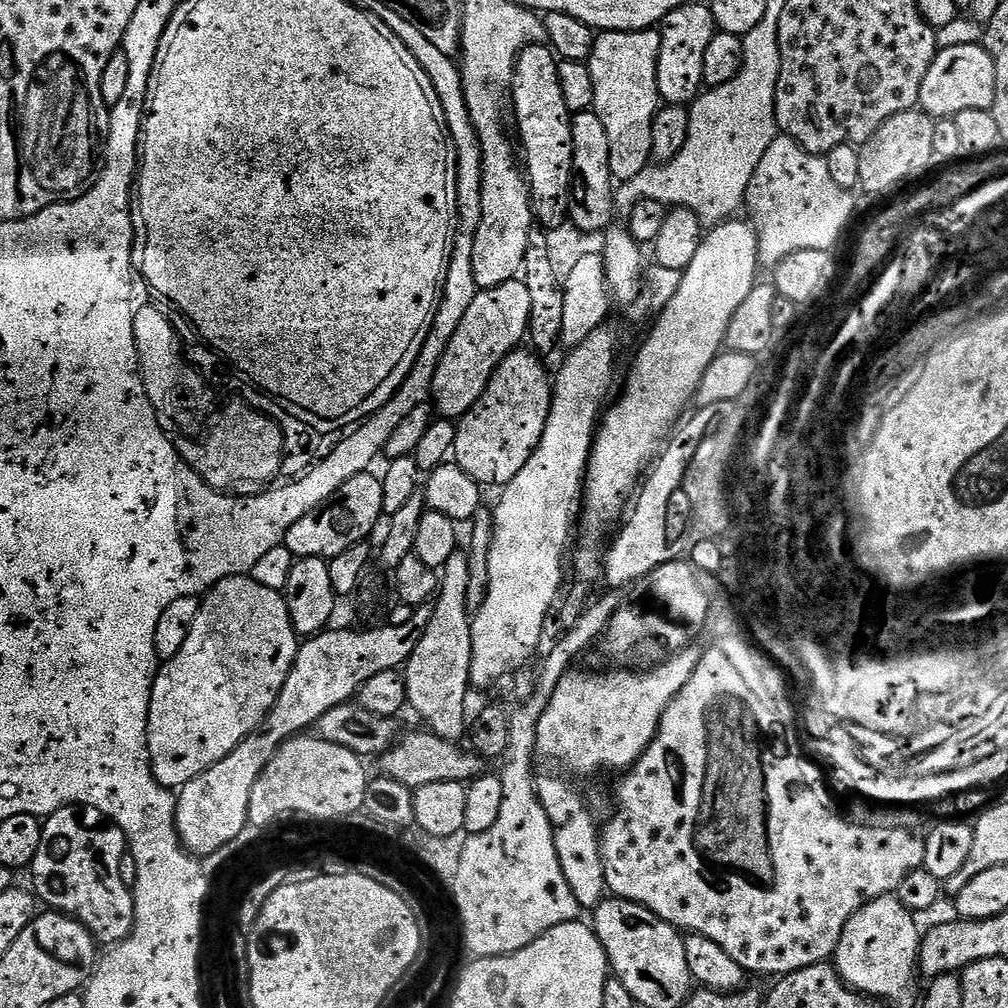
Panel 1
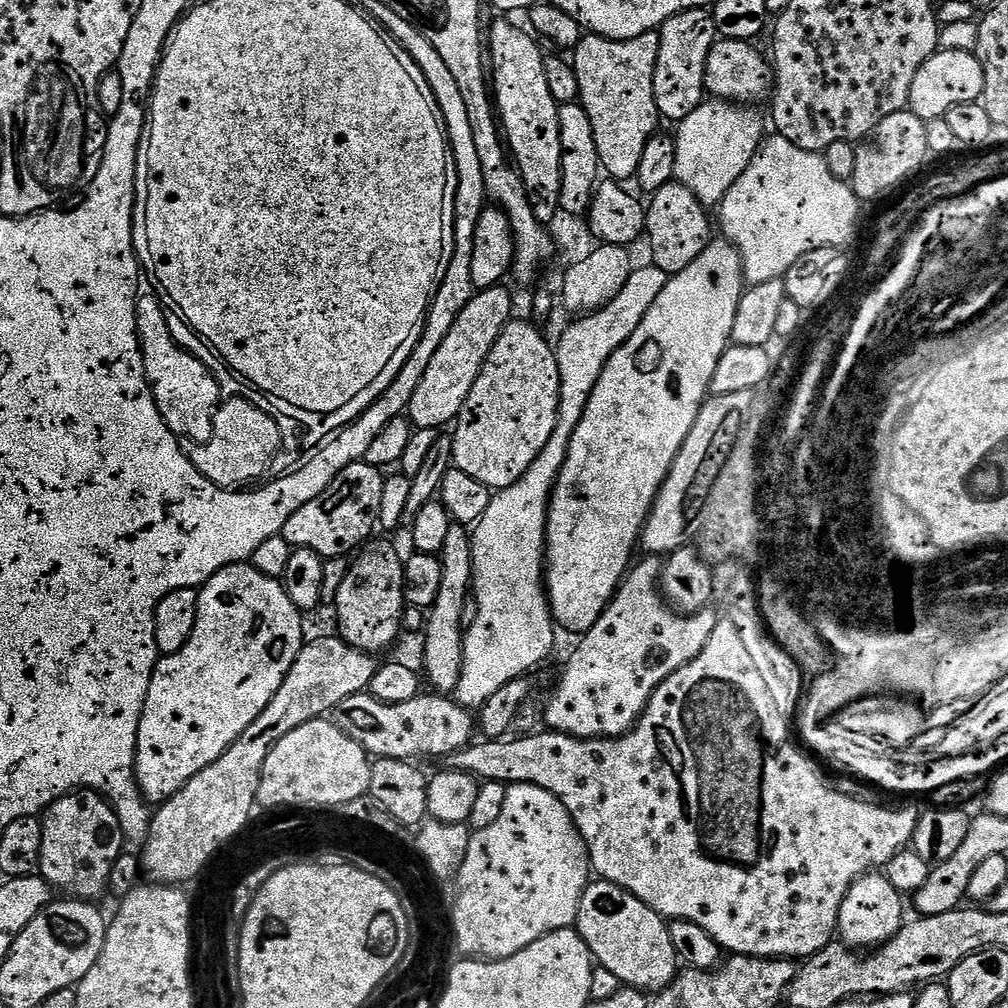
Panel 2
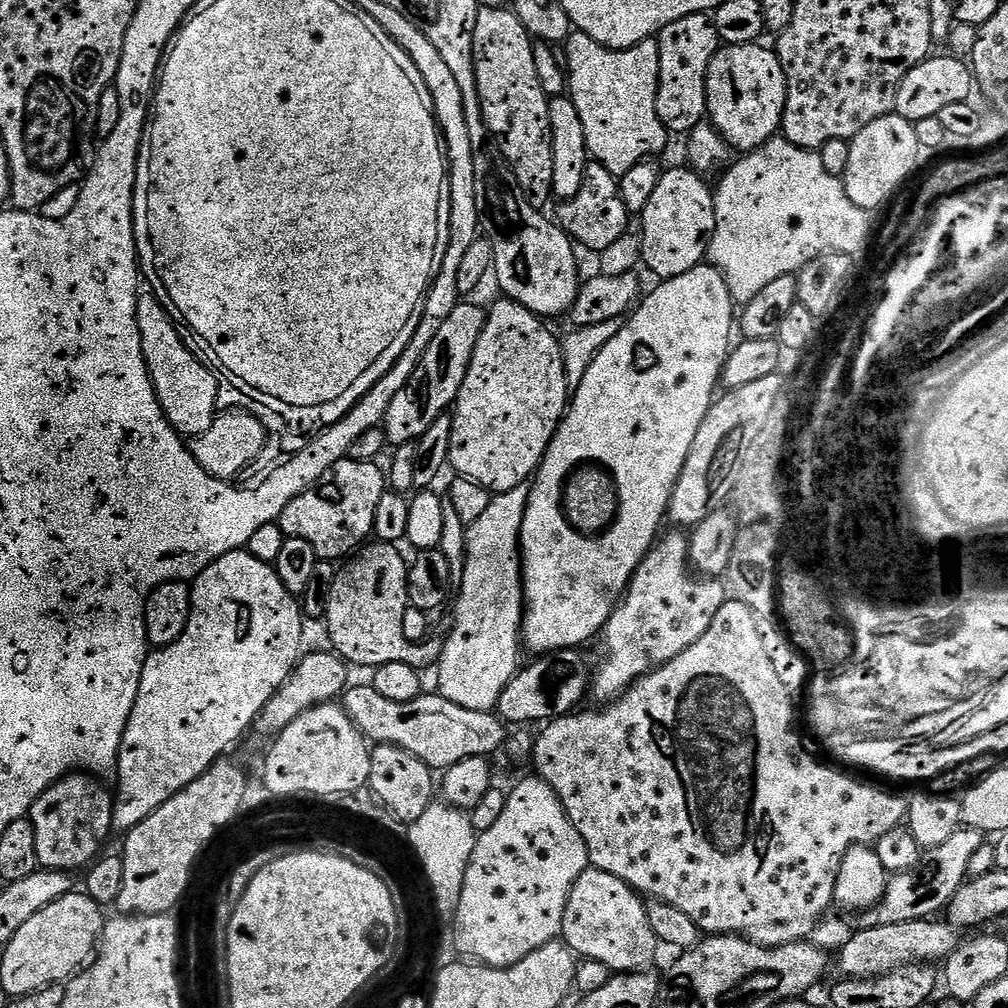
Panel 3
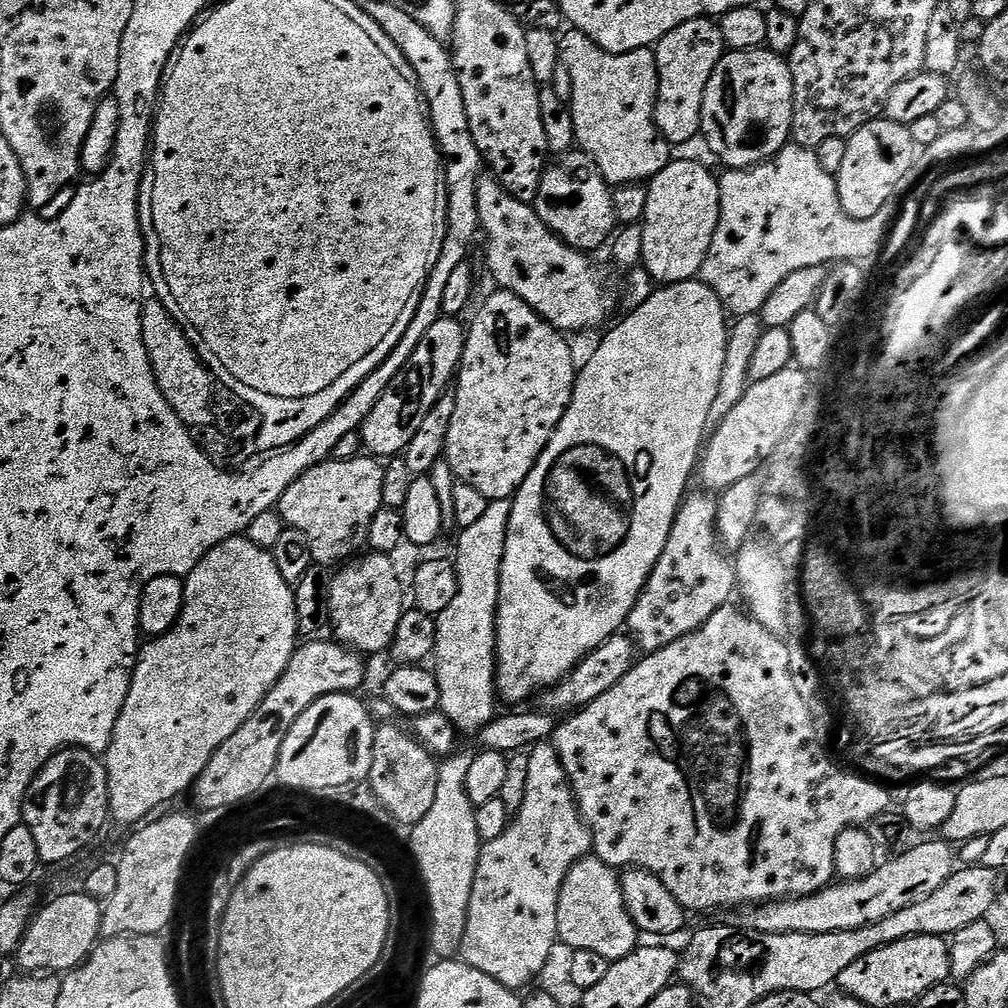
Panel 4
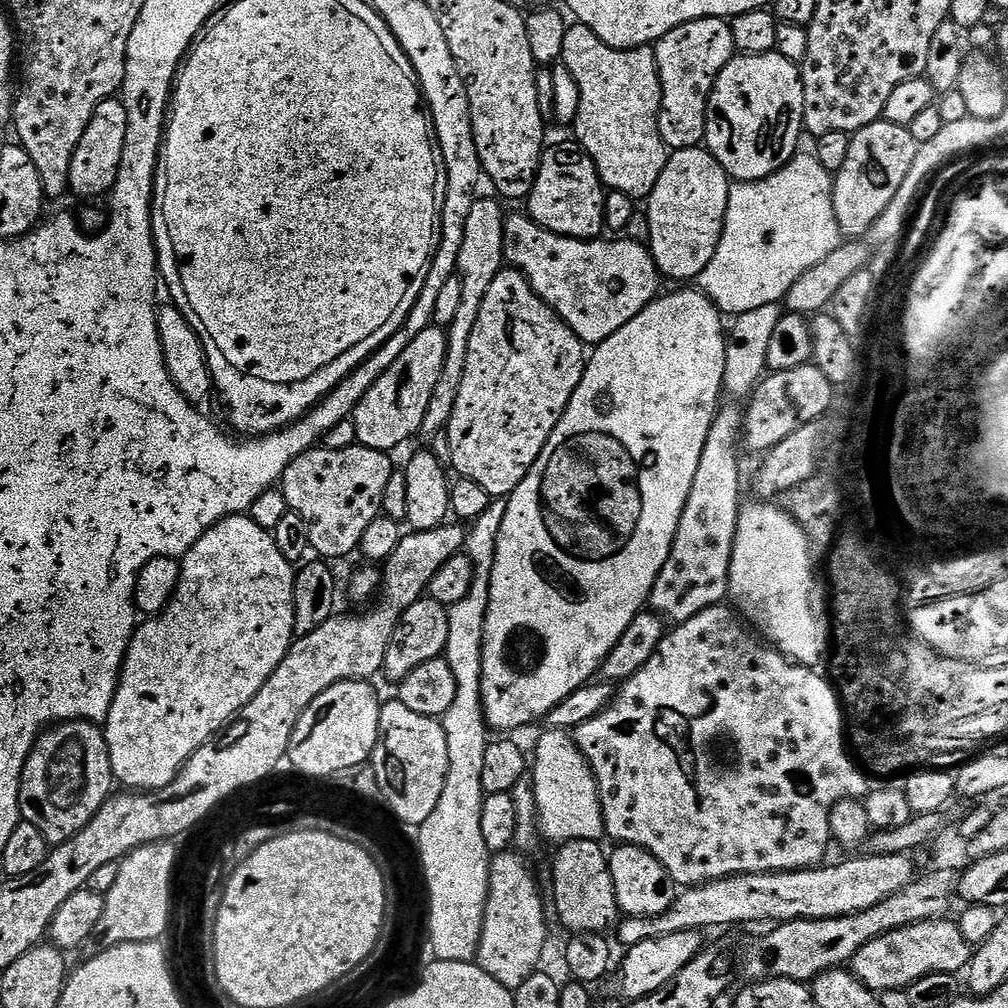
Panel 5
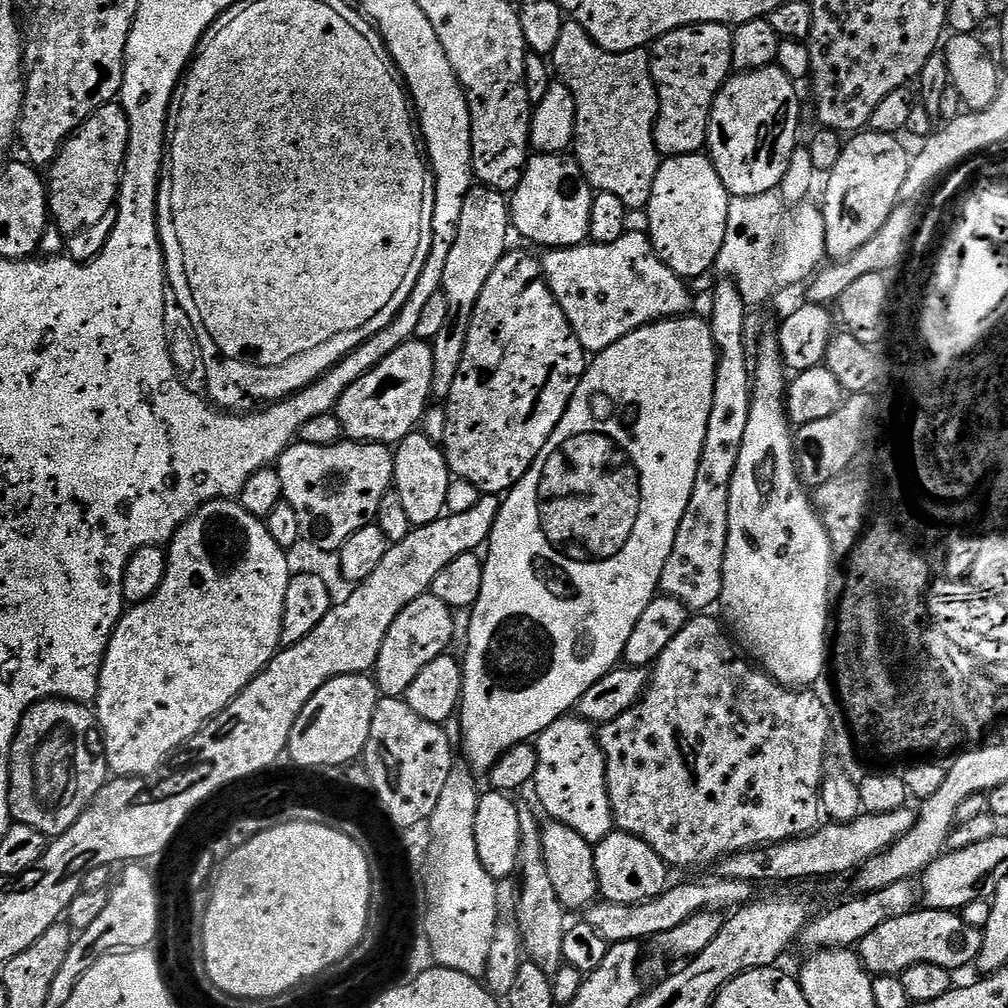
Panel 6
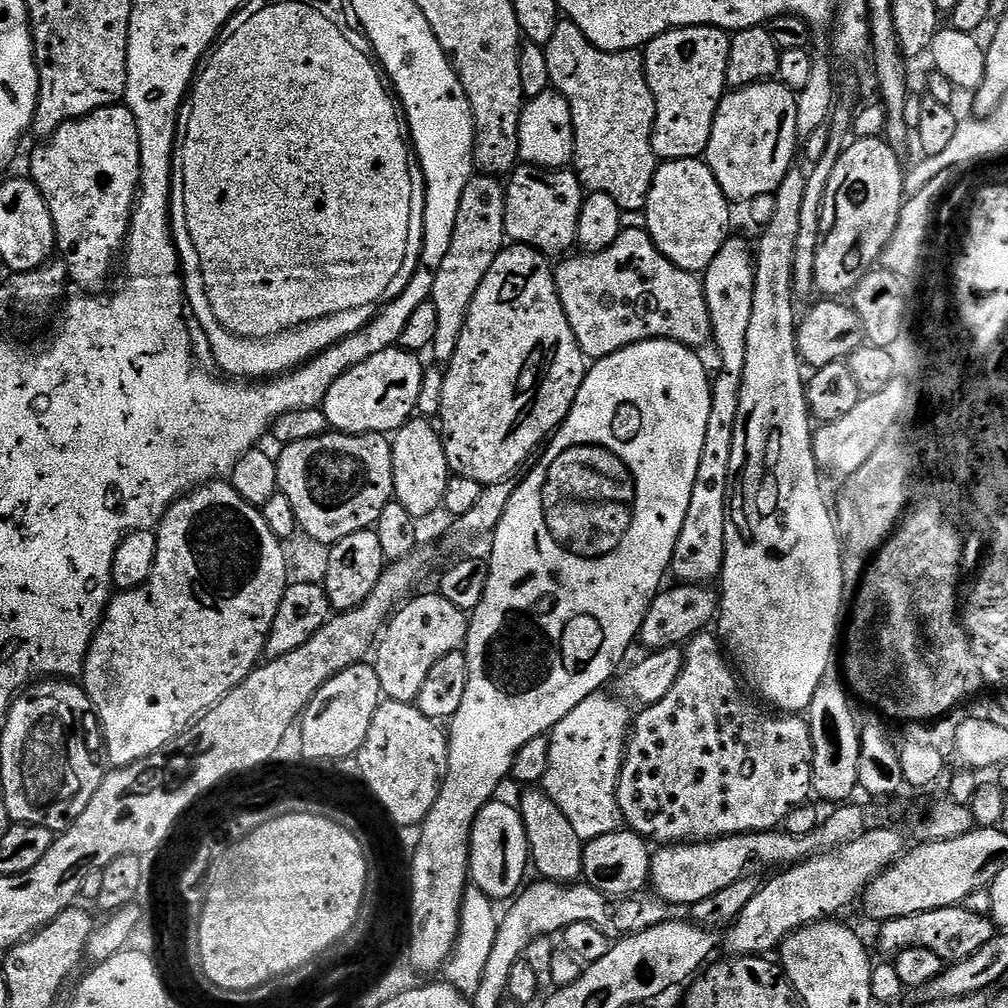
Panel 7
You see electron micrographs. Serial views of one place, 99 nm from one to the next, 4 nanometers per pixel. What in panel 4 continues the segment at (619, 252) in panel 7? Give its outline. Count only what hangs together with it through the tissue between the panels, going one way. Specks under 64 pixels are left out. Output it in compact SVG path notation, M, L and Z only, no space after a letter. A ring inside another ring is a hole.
M481 175L478 181L478 218L482 236L488 239L488 268L499 287L512 292L526 302L553 328L565 333L580 332L583 328L596 328L612 311L618 308L618 292L608 288L604 276L591 264L589 257L564 243L538 218L531 203L514 198L503 184L491 175Z

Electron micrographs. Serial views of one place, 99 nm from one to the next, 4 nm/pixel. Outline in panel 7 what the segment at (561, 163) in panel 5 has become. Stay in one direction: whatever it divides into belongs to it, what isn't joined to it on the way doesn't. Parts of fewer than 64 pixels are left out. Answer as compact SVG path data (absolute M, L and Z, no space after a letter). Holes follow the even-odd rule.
M517 167L507 177L504 189L505 237L512 244L537 248L549 258L555 258L559 252L571 253L577 247L576 231L585 195L586 189L575 171Z

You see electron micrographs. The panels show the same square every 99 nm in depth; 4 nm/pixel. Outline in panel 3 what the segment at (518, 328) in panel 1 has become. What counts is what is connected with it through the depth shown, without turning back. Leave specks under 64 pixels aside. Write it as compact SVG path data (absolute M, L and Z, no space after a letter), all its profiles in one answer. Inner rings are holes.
M461 302L456 309L442 322L438 334L430 341L430 346L422 354L418 362L418 370L410 374L410 382L402 386L390 402L390 408L384 415L383 429L392 446L410 444L419 440L439 416L445 415L455 405L456 396L462 390L462 382L466 378L466 370L470 366L470 358L474 354L474 346L478 346L478 338L484 329L485 309L476 304Z

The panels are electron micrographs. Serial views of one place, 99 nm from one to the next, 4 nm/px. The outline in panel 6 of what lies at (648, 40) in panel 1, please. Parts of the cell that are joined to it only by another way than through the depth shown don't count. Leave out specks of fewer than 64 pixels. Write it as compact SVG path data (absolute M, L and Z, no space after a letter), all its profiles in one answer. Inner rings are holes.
M568 18L558 37L558 46L552 51L550 64L555 75L572 91L576 103L574 158L580 163L588 183L596 192L622 198L628 209L647 209L654 178L662 163L656 150L656 115L660 112L660 99L656 83L652 81L649 53L642 48L632 52L607 52L588 37L588 31L577 20Z

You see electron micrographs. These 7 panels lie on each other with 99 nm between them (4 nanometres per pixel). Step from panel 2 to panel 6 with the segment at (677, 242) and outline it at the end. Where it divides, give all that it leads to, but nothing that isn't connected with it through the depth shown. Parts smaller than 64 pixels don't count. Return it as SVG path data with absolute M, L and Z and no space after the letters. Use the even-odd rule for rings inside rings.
M707 155L669 156L661 163L648 199L647 235L661 262L670 266L674 274L689 278L713 271L726 238L729 199L722 178L718 178L718 170Z

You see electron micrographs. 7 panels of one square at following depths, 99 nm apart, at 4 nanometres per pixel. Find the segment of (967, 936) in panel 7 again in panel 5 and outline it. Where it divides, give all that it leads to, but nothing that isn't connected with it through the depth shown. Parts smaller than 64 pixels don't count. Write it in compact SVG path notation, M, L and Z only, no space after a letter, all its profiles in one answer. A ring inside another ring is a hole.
M948 918L927 920L902 930L890 930L862 946L850 962L850 971L860 983L865 984L877 994L890 990L906 990L918 978L930 974L963 973L972 957L973 949L962 938L959 923L948 921Z

